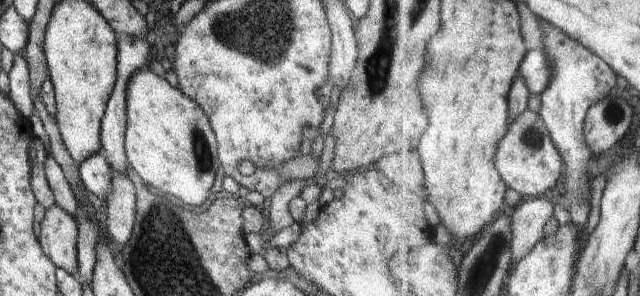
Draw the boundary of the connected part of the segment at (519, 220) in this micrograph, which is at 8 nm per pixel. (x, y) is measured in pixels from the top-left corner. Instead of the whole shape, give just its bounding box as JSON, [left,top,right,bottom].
[512,197,555,261]

